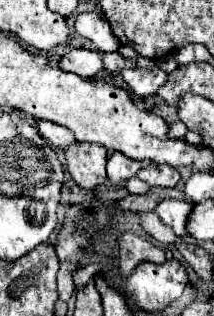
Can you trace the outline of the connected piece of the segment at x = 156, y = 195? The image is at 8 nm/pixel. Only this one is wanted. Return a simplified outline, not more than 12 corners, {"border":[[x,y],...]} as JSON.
{"border":[[151,187],[143,195],[127,195],[117,207],[153,211],[163,199],[187,199],[179,189]]}

